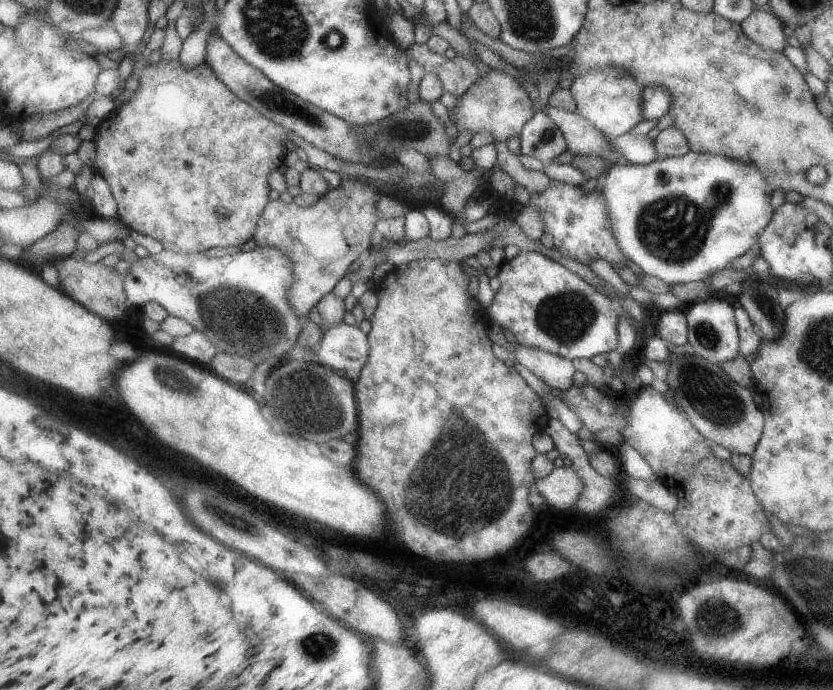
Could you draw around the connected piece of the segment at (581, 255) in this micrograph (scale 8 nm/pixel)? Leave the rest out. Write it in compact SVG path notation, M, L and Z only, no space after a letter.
M552 181L548 190L542 195L532 195L528 205L541 209L544 215L544 232L550 233L557 249L566 256L588 264L595 258L607 260L615 269L624 264L628 266L629 259L618 246L609 217L605 198L601 193L592 191L588 195L580 185Z

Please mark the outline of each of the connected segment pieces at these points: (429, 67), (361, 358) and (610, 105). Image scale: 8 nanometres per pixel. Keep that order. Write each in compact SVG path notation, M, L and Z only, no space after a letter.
M414 43L411 48L412 57L421 64L427 72L438 72L444 81L445 89L456 96L463 97L476 82L481 80L480 68L476 62L456 56L453 59L434 50L425 44Z
M339 324L325 333L316 356L322 364L342 373L347 370L362 373L371 362L369 336L360 325Z
M623 67L589 71L584 77L578 77L574 80L572 89L579 104L578 111L586 117L590 124L593 124L608 137L626 134L633 126L636 126L643 120L642 103L644 87L640 86Z

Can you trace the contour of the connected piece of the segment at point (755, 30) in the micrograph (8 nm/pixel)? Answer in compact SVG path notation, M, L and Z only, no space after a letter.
M754 10L742 22L744 34L762 48L783 52L788 45L785 24L772 11Z

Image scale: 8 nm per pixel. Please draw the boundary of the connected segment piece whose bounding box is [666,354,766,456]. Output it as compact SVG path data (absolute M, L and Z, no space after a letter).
M696 354L676 358L676 362L670 366L669 370L666 384L668 384L670 396L676 400L675 404L682 407L683 411L690 417L696 430L701 432L708 442L726 447L726 450L732 454L751 456L761 439L766 414L752 399L753 394L750 389L733 381L719 365L708 362Z

